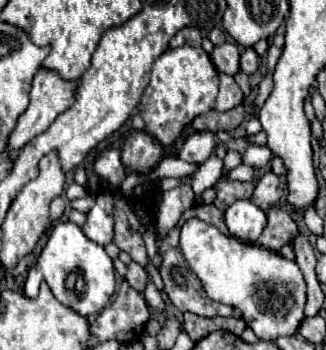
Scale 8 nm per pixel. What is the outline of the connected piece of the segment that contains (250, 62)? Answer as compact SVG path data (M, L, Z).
M245 48L245 50L241 52L241 62L239 62L239 66L241 66L241 72L245 72L245 74L253 74L253 72L257 70L257 66L259 66L259 56L255 54L253 48Z

